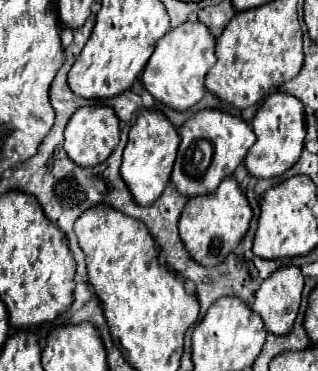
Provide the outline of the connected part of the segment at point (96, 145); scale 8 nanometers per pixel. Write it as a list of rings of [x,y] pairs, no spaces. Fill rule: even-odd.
[[[81,106],[65,128],[67,156],[79,166],[95,166],[105,162],[119,144],[119,118],[111,106]]]

